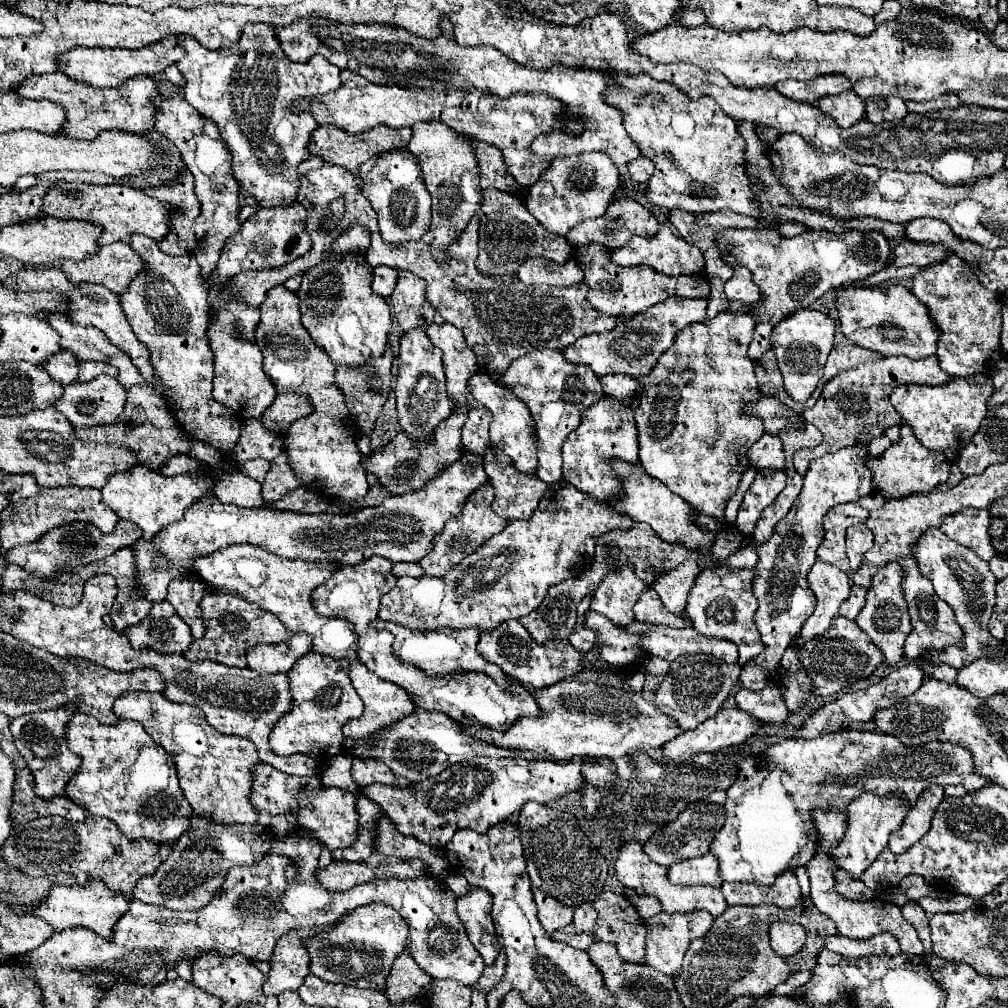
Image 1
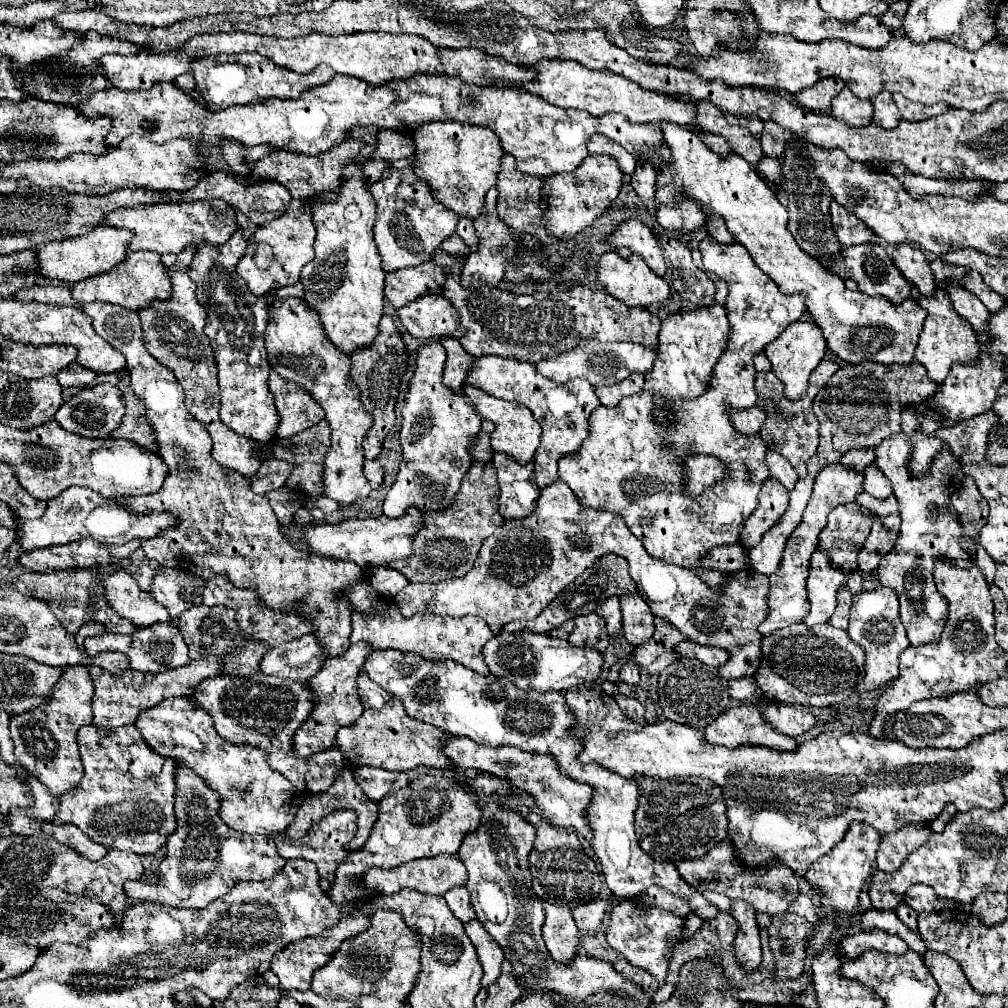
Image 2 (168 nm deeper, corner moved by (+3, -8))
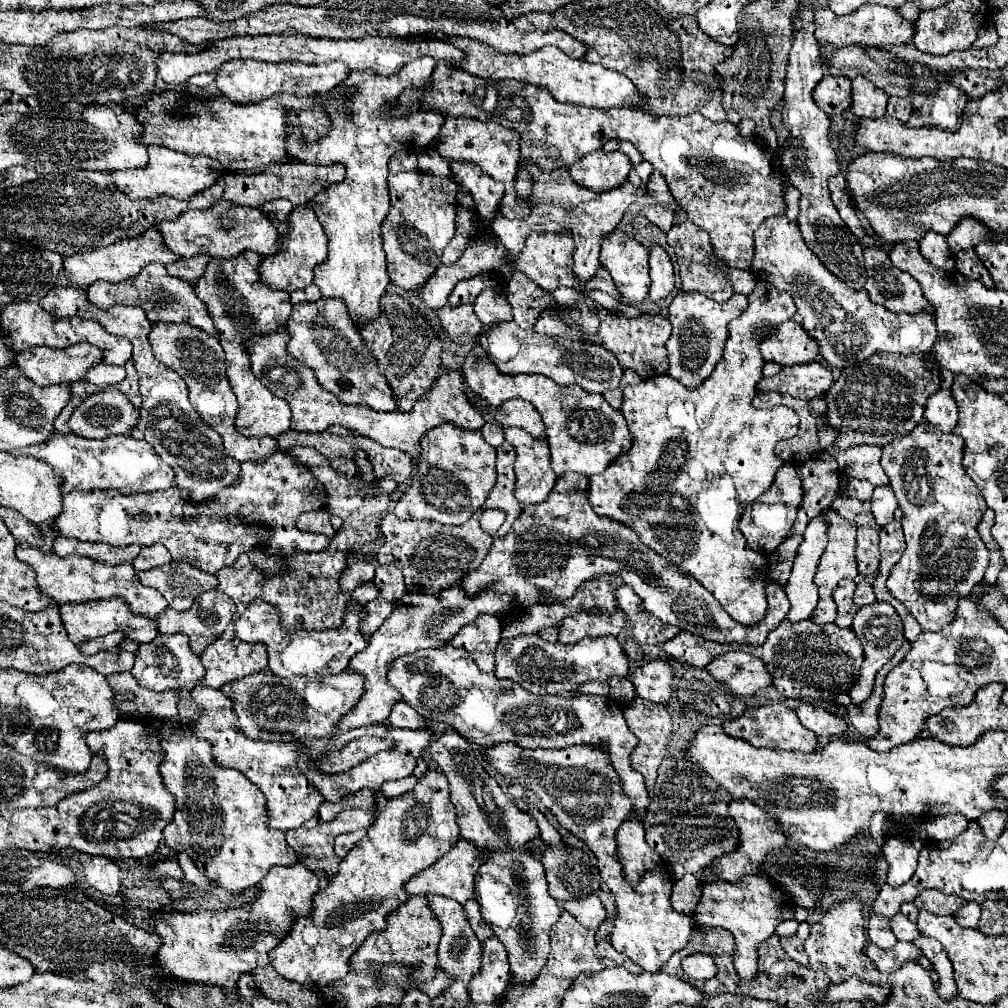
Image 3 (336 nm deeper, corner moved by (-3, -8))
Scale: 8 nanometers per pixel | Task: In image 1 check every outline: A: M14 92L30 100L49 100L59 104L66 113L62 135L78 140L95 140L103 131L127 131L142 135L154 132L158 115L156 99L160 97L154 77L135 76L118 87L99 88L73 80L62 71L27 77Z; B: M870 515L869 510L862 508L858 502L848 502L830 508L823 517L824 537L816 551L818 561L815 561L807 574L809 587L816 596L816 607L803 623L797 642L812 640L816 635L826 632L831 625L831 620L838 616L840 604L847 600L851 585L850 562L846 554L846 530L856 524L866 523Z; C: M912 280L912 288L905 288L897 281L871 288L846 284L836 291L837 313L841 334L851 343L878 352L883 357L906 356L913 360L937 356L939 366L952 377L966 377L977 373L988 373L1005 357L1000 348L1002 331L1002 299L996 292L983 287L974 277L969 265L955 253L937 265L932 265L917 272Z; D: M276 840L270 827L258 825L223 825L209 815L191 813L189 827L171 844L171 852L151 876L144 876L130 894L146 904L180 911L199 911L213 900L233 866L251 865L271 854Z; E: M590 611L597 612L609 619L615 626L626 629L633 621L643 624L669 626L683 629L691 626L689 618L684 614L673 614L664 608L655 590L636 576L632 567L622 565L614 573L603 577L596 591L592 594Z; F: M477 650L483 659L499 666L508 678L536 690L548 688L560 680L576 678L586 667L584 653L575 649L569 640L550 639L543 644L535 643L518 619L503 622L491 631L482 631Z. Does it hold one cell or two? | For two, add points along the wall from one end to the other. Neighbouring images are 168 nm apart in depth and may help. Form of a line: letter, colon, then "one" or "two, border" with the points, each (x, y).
A: one
B: two, border (818, 560), (831, 563), (849, 574)
C: two, border (911, 289), (910, 291), (926, 307), (930, 319), (938, 329), (939, 334), (934, 355)
D: one
E: two, border (649, 586), (634, 602), (632, 611), (635, 620)
F: one

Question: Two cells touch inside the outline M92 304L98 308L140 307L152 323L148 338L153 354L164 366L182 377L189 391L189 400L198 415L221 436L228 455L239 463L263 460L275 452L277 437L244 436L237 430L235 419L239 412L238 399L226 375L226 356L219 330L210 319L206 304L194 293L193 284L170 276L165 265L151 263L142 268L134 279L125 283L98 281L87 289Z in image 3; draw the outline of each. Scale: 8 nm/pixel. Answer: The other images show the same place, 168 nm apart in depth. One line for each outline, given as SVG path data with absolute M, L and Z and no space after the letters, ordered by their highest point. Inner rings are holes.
M161 263L148 264L142 268L137 277L125 281L125 283L113 284L98 281L98 283L91 284L87 292L92 304L98 305L98 308L140 307L151 323L187 323L191 327L198 328L199 331L206 332L207 335L220 338L219 330L214 327L206 304L203 304L202 300L199 300L194 293L193 284L188 283L187 280L170 276L165 265Z
M152 323L148 338L155 358L182 377L192 406L204 423L221 436L229 456L243 463L263 460L263 457L275 452L278 447L277 437L249 437L237 430L235 419L239 412L238 399L226 375L226 356L220 338L207 335L187 323Z

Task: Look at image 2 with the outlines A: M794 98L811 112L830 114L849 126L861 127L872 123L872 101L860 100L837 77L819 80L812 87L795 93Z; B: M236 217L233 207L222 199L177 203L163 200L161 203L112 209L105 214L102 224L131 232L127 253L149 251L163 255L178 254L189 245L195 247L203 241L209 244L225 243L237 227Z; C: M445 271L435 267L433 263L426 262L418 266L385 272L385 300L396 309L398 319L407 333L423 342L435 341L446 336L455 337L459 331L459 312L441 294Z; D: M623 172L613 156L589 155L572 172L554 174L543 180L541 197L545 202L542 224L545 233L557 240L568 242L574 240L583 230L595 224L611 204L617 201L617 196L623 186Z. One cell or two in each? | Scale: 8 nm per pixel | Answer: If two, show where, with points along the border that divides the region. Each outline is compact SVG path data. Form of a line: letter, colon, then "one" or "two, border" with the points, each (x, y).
A: two, border (845, 86), (830, 101), (828, 113)
B: one
C: two, border (440, 293), (425, 292), (396, 309)
D: one

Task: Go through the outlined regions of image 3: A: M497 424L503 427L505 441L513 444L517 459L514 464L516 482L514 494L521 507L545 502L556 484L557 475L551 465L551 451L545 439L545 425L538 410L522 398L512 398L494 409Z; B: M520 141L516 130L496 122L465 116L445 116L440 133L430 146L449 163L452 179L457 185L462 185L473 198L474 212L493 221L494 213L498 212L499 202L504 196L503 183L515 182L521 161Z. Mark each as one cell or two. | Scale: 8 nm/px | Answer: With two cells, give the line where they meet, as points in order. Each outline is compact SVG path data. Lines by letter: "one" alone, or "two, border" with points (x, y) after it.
A: two, border (503, 427), (518, 426), (525, 429), (536, 439), (544, 439)
B: two, border (449, 163), (452, 160), (468, 160), (476, 163), (491, 177), (502, 183)

